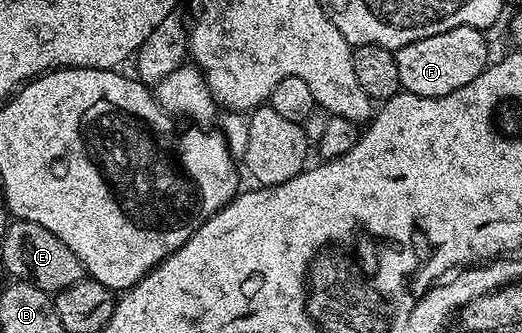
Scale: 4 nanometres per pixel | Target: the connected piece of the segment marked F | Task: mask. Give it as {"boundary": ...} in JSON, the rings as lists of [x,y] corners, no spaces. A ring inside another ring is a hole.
{"boundary":[[[469,26],[450,28],[450,32],[442,32],[438,36],[426,36],[422,40],[414,40],[394,51],[398,60],[398,80],[403,93],[414,96],[437,98],[450,96],[450,92],[458,92],[458,88],[466,88],[470,80],[478,77],[488,65],[488,42],[485,31],[475,30]]]}

